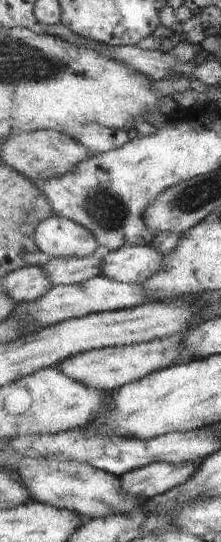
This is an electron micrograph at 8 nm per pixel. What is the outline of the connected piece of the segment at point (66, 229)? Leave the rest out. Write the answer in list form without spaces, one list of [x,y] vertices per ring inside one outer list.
[[[55,215],[41,221],[36,244],[53,259],[71,256],[88,258],[99,246],[97,238],[85,226]]]

